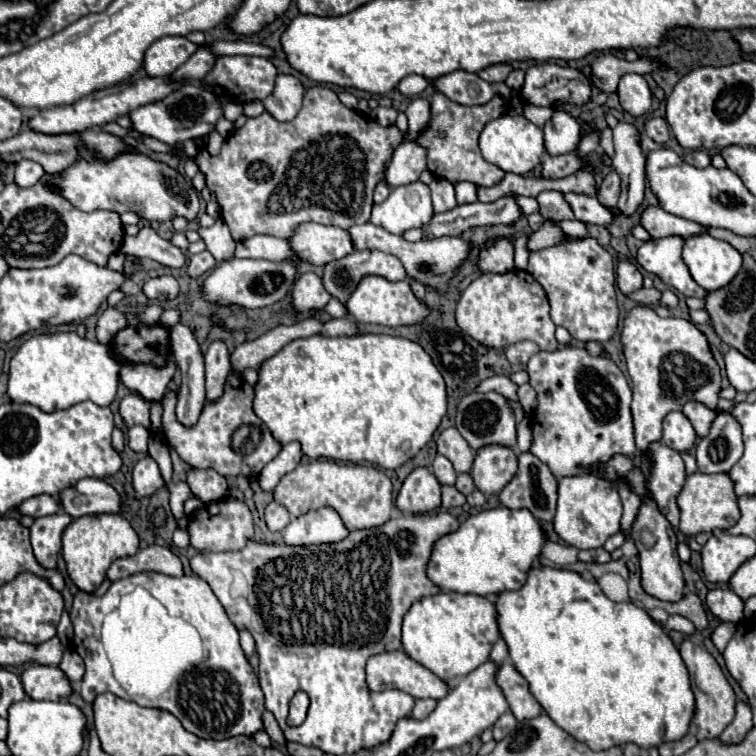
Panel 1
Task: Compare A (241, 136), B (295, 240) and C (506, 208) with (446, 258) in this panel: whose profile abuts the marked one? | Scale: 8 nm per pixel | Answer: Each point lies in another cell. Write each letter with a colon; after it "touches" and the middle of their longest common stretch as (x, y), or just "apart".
A: touches (357, 224)
B: touches (349, 239)
C: touches (443, 236)

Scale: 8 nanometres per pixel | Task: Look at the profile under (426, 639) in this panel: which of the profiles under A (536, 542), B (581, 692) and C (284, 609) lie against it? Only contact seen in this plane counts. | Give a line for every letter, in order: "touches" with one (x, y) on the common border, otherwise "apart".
A: touches (466, 593)
B: touches (495, 619)
C: touches (407, 611)

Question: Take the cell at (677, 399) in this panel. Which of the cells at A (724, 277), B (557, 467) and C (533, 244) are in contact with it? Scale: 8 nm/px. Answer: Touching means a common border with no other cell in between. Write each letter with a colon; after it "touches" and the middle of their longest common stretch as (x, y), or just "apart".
A: apart
B: touches (632, 415)
C: apart

